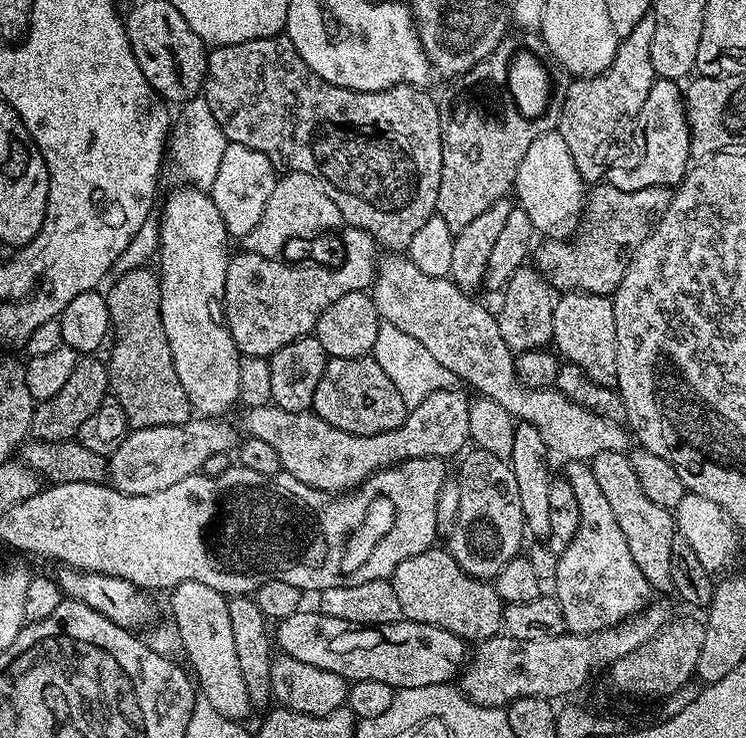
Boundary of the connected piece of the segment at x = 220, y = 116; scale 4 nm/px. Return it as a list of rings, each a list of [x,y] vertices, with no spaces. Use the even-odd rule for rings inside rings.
[[[287,35],[267,36],[250,42],[238,42],[237,44],[221,44],[213,47],[208,54],[208,73],[204,79],[202,96],[209,103],[211,113],[215,121],[222,128],[229,144],[241,144],[250,146],[250,150],[258,150],[270,158],[270,162],[278,170],[285,173],[301,172],[318,176],[324,189],[334,198],[334,206],[338,206],[340,219],[349,228],[366,230],[381,249],[392,254],[407,253],[410,242],[422,226],[434,215],[437,215],[436,203],[438,202],[438,182],[442,182],[442,112],[436,109],[436,104],[424,93],[423,87],[414,84],[399,84],[393,88],[387,88],[381,92],[355,92],[352,88],[339,88],[314,74],[306,62],[294,50],[294,42],[288,40]]]

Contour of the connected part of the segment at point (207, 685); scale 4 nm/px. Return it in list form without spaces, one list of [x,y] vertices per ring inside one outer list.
[[[183,580],[182,583],[171,589],[170,596],[172,596],[172,616],[176,619],[174,627],[178,644],[182,652],[184,648],[185,658],[192,663],[190,672],[198,685],[199,695],[206,702],[210,702],[210,706],[214,706],[214,710],[218,710],[222,718],[237,722],[247,721],[247,716],[253,715],[254,709],[246,694],[246,681],[242,679],[242,670],[238,666],[238,650],[234,650],[234,633],[230,630],[230,610],[228,609],[229,597],[223,592],[206,586],[206,582],[194,582],[193,580]]]

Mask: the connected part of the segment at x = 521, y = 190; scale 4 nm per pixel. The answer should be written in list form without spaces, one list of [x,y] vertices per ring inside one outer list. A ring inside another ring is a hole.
[[[560,131],[543,132],[541,136],[534,138],[534,142],[530,142],[530,150],[526,150],[526,156],[522,158],[516,171],[514,200],[522,210],[526,210],[526,214],[530,214],[533,229],[537,233],[545,232],[545,237],[568,238],[577,231],[586,208],[586,182],[578,174],[574,158],[570,158],[570,150],[566,150],[566,142],[562,142]]]

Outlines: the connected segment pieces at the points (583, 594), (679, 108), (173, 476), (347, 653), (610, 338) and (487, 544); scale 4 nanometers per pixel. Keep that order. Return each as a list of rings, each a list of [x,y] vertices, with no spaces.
[[[572,462],[567,467],[566,479],[574,490],[574,498],[578,498],[582,522],[578,522],[578,534],[559,553],[554,595],[562,606],[568,632],[597,632],[644,611],[654,590],[634,563],[626,534],[622,534],[622,526],[618,526],[618,518],[614,518],[614,510],[610,510],[610,502],[606,502],[606,494],[598,487],[591,467],[584,462]]]
[[[656,79],[650,86],[650,94],[646,94],[646,102],[642,102],[642,110],[638,110],[636,130],[634,133],[634,152],[637,152],[636,164],[629,168],[616,166],[611,169],[610,183],[618,190],[646,190],[650,186],[663,188],[675,186],[683,180],[690,167],[690,130],[688,129],[688,115],[684,109],[684,94],[681,85],[675,80]]]
[[[193,418],[178,426],[154,426],[129,431],[122,446],[107,457],[107,479],[111,487],[127,496],[158,494],[158,490],[170,490],[174,482],[197,475],[203,469],[206,458],[213,454],[229,454],[241,443],[241,433],[222,423],[218,418]]]
[[[299,610],[275,625],[274,644],[283,655],[298,658],[298,662],[307,662],[310,666],[318,666],[318,670],[330,670],[330,674],[338,674],[349,682],[369,679],[388,683],[393,690],[452,684],[461,675],[466,664],[465,640],[450,634],[450,630],[442,630],[438,626],[426,626],[422,622],[403,618],[396,618],[393,624],[380,622],[373,626],[342,622],[342,618],[330,618],[319,610],[312,612]]]
[[[589,292],[563,293],[553,306],[551,343],[554,345],[555,351],[567,363],[584,370],[594,382],[607,388],[615,385],[616,371],[618,370],[618,350],[614,334],[614,306],[609,297]]]
[[[470,452],[460,464],[458,479],[462,498],[458,501],[458,518],[454,530],[450,530],[446,538],[446,547],[466,574],[475,580],[492,582],[506,562],[521,555],[520,543],[526,537],[522,501],[518,499],[518,482],[514,482],[512,467],[507,460],[489,452]]]

